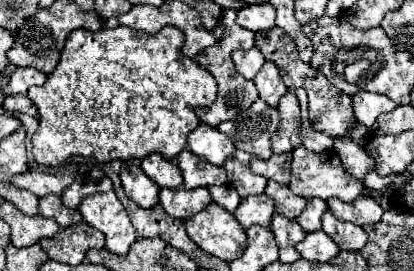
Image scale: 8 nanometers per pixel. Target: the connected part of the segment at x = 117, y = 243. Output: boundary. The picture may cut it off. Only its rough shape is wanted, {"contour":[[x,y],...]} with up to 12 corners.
{"contour":[[115,191],[87,197],[79,213],[125,255],[137,239]]}

